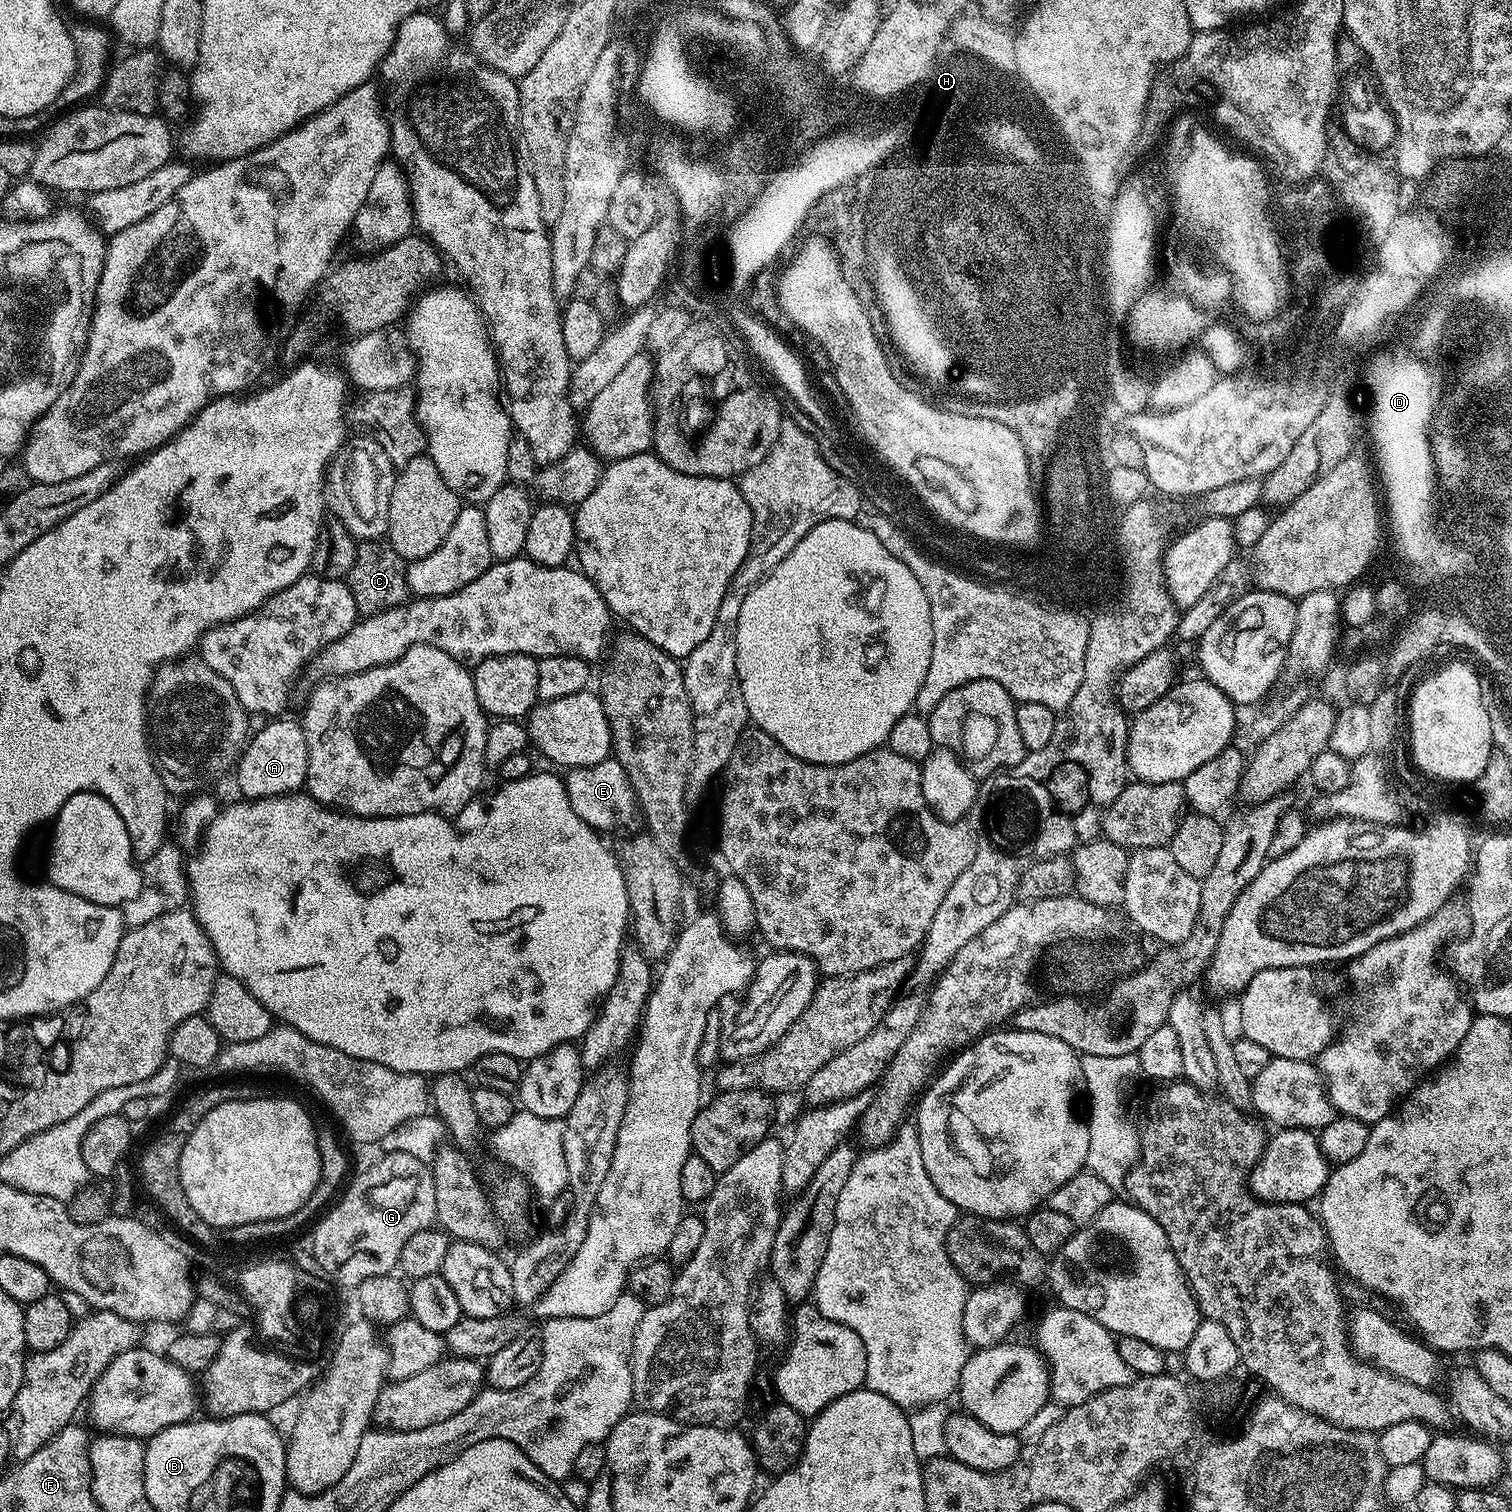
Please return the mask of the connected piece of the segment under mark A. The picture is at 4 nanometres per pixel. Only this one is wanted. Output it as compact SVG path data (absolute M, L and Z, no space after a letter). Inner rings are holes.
M272 718L260 729L251 733L250 739L234 765L234 777L240 787L239 795L249 800L271 796L291 796L305 787L308 779L308 751L303 723L299 719Z

